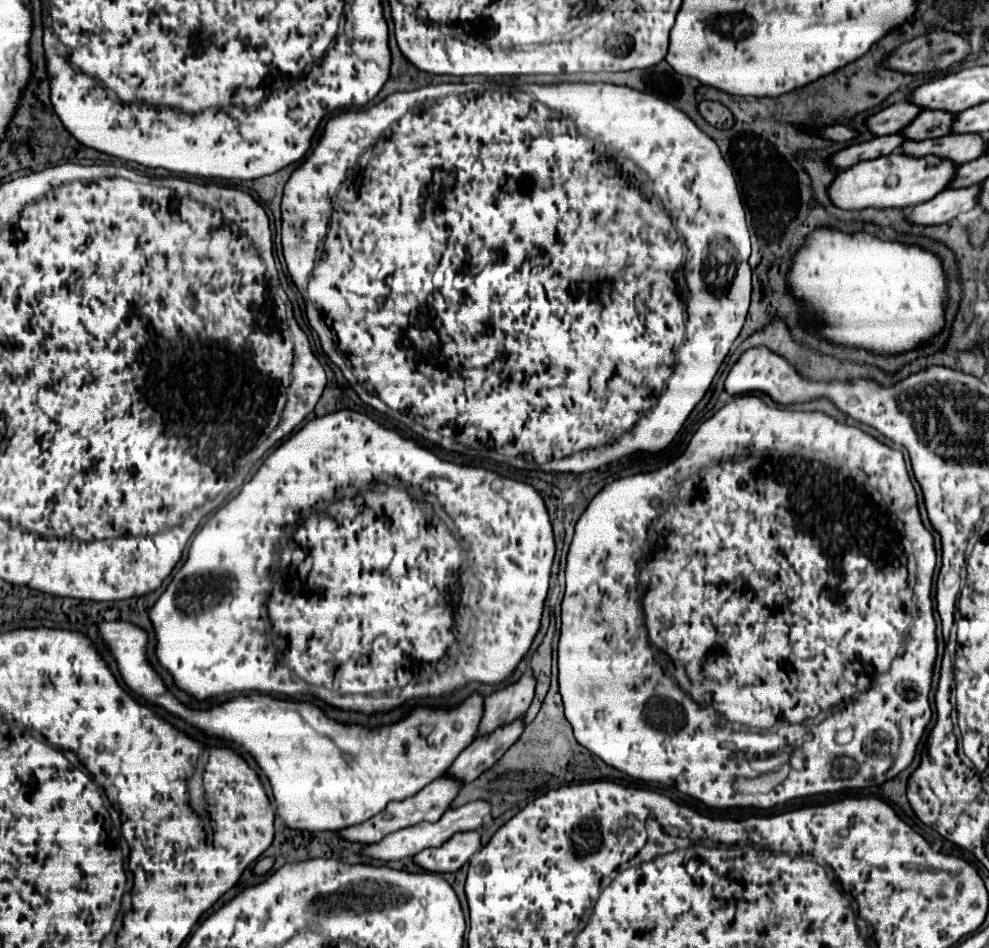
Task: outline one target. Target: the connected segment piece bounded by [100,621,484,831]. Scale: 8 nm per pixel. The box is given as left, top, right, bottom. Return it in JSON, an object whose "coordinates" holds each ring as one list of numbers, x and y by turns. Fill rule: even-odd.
{"coordinates":[[124,621,100,623,100,635,116,657,126,685,146,701,164,707,170,715,206,731,238,743,248,751,270,779,282,821,292,829,336,831,368,821,384,811,390,801,416,795,422,787,442,777,454,759,476,739,484,715,484,695,474,693,460,705,436,709,416,705,404,719,366,729,364,725,344,725,330,719,320,707,308,701,278,699,274,695,236,695,210,711,184,705,148,661,148,633]]}

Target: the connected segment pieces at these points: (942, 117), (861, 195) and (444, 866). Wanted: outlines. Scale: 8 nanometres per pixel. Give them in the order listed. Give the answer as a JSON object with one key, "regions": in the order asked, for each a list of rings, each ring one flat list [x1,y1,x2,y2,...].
{"regions":[[[926,109,924,113,920,113,920,117,916,117,916,121,912,121,912,125,908,125,908,129,902,129,902,133,912,141,944,137,952,133,954,119,956,119,956,113]],[[890,153,872,161,860,161,846,171,840,171,830,185,830,199,842,209,864,207,908,207,920,205,942,193,956,177,958,163,946,157,912,157,904,153]],[[464,831,452,835,446,843,436,849,420,851,414,861,426,871,434,873,454,873,458,871,476,851,480,849,480,833]]]}

